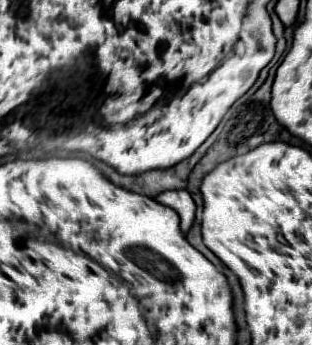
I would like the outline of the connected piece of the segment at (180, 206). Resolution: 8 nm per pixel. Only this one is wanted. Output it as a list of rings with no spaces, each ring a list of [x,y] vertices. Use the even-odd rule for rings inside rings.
[[[167,190],[157,196],[157,202],[173,208],[181,218],[181,230],[187,232],[191,228],[191,220],[195,220],[195,202],[187,190]]]

